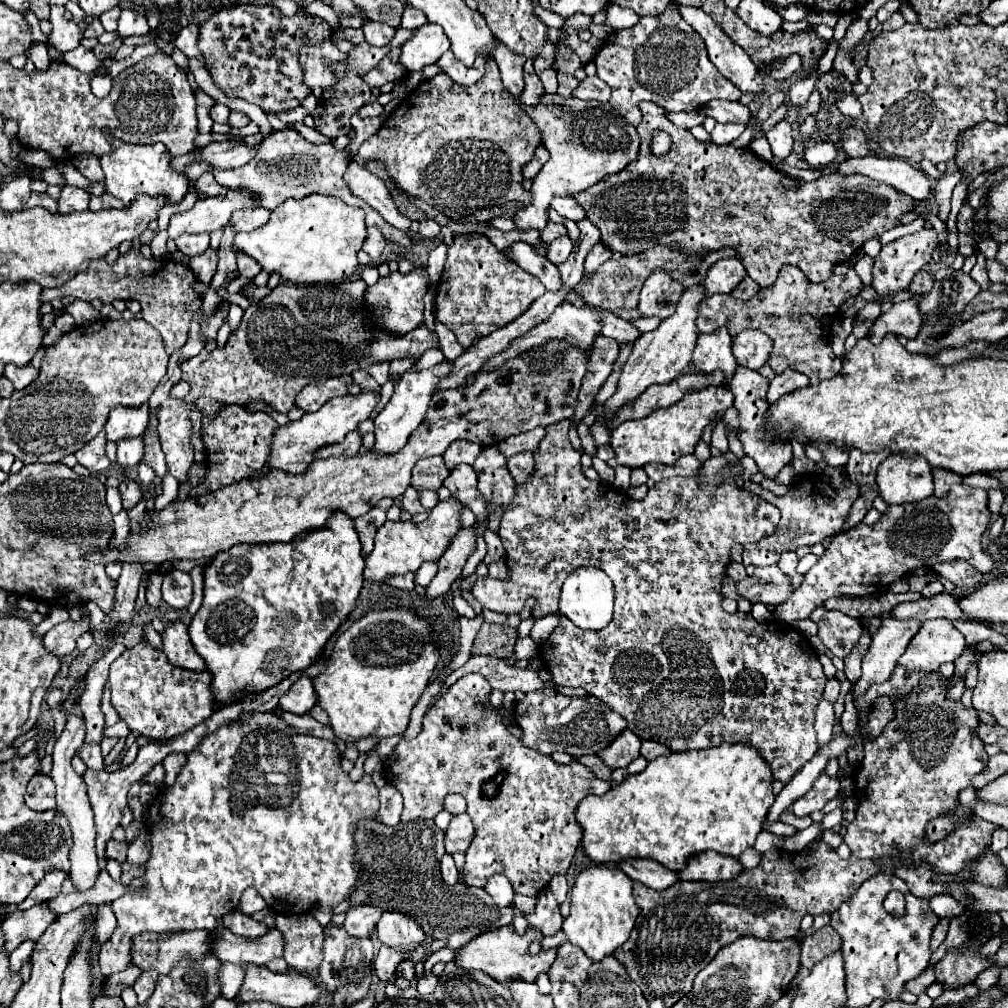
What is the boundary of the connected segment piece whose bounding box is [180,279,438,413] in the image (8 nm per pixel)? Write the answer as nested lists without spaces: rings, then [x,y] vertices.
[[[360,279],[358,281],[348,281],[348,283],[328,283],[328,285],[310,285],[310,287],[298,287],[298,285],[288,285],[288,283],[280,283],[278,287],[274,287],[274,291],[264,297],[258,305],[252,305],[250,309],[244,311],[244,317],[242,317],[242,323],[240,323],[240,329],[236,333],[230,335],[226,347],[222,351],[214,349],[212,353],[206,353],[202,351],[200,355],[192,357],[190,361],[184,361],[182,363],[182,379],[186,383],[190,383],[190,393],[184,397],[184,403],[196,403],[198,397],[210,397],[218,403],[224,403],[224,405],[244,405],[248,399],[252,397],[262,397],[272,409],[280,411],[280,413],[288,413],[288,409],[294,407],[294,395],[298,395],[302,391],[302,387],[306,387],[308,383],[322,383],[322,379],[328,379],[328,377],[334,377],[334,375],[342,375],[342,373],[352,373],[356,369],[368,369],[372,367],[374,363],[382,363],[382,361],[392,361],[392,359],[406,359],[406,357],[422,357],[426,349],[430,347],[438,347],[438,335],[436,333],[430,333],[426,327],[420,327],[420,329],[414,329],[406,335],[388,335],[388,331],[374,331],[374,329],[368,329],[362,319],[364,319],[364,291],[366,291],[366,283],[362,283]]]

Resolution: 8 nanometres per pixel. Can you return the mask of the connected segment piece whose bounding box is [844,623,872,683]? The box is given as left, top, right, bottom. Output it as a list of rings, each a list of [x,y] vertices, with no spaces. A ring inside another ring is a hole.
[[[862,623],[862,637],[860,637],[860,641],[858,641],[858,645],[854,645],[854,649],[852,649],[852,653],[844,659],[844,675],[846,675],[846,679],[850,681],[850,683],[854,683],[854,679],[858,679],[858,675],[862,673],[862,655],[870,649],[870,633],[868,633],[868,629],[866,629],[866,625]]]

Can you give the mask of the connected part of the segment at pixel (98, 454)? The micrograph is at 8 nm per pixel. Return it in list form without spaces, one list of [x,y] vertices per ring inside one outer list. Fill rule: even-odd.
[[[100,431],[90,443],[86,443],[80,451],[76,451],[76,459],[80,465],[84,465],[92,475],[98,475],[100,471],[108,469],[110,467],[110,461],[106,457],[106,451],[104,451],[104,445],[106,445],[106,433]]]

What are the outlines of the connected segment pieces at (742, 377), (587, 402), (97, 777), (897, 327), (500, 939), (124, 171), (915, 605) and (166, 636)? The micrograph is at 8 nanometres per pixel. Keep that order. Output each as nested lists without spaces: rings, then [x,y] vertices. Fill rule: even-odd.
[[[738,367],[734,373],[734,379],[730,381],[730,391],[734,393],[734,407],[738,409],[738,419],[740,419],[740,429],[738,429],[738,439],[744,445],[744,453],[752,457],[760,469],[760,473],[768,479],[774,479],[782,467],[790,463],[790,443],[782,443],[782,439],[774,439],[774,435],[766,435],[762,427],[766,427],[766,391],[768,391],[770,381],[756,371],[750,371],[748,367]]]
[[[600,335],[594,341],[594,347],[588,357],[588,369],[584,375],[584,383],[582,383],[582,389],[578,395],[576,413],[572,417],[574,423],[580,423],[586,417],[586,413],[590,411],[590,407],[594,405],[594,399],[596,399],[600,387],[606,383],[608,375],[612,373],[612,365],[618,357],[618,349],[620,349],[620,345],[614,339]]]
[[[188,731],[184,735],[178,735],[174,739],[170,739],[170,743],[166,745],[154,745],[154,743],[148,743],[148,745],[142,745],[140,747],[140,753],[136,757],[136,761],[128,767],[122,767],[120,771],[116,773],[108,773],[108,771],[90,771],[86,769],[84,771],[84,781],[88,785],[88,797],[90,797],[90,804],[92,811],[94,812],[94,821],[96,828],[96,853],[98,857],[98,864],[100,868],[106,866],[106,841],[112,837],[112,831],[120,825],[120,817],[122,817],[122,807],[126,807],[126,795],[128,795],[128,789],[134,781],[142,779],[142,775],[146,775],[156,763],[162,763],[162,759],[168,755],[168,753],[174,753],[174,751],[180,751],[180,753],[186,753],[186,751],[192,751],[194,747],[200,745],[200,737],[194,733],[194,731]]]
[[[908,299],[908,301],[900,301],[894,303],[890,311],[882,313],[872,329],[870,329],[870,339],[874,343],[878,343],[886,333],[894,333],[894,335],[904,335],[906,339],[914,339],[918,335],[922,327],[922,315],[918,309],[916,299]]]
[[[512,925],[494,929],[494,931],[486,931],[482,935],[478,935],[476,939],[472,939],[466,947],[462,947],[458,951],[456,963],[464,969],[478,969],[488,973],[492,979],[498,979],[498,983],[510,983],[514,979],[522,979],[522,981],[536,981],[536,977],[540,973],[548,973],[548,969],[552,967],[554,959],[556,959],[556,947],[554,949],[540,949],[538,955],[530,955],[530,943],[542,943],[542,933],[536,927],[528,927],[524,935],[518,935],[514,931]]]
[[[110,139],[114,151],[110,155],[100,157],[100,165],[106,173],[106,189],[114,197],[122,199],[126,205],[134,203],[138,195],[150,195],[150,197],[164,197],[166,205],[178,205],[184,195],[192,189],[190,179],[186,173],[178,173],[170,169],[170,153],[162,143],[152,143],[152,145],[134,145],[134,143],[122,143],[118,139]]]
[[[940,593],[932,597],[922,597],[920,601],[900,603],[890,615],[896,619],[916,619],[916,621],[928,621],[936,617],[944,617],[948,621],[970,621],[966,615],[962,615],[958,607],[960,595],[954,593]]]
[[[180,621],[168,623],[162,633],[162,639],[164,639],[162,651],[166,653],[168,661],[174,667],[182,667],[188,671],[198,671],[198,673],[206,669],[204,659],[194,651],[194,647],[190,643],[188,629],[184,623],[180,623]]]

